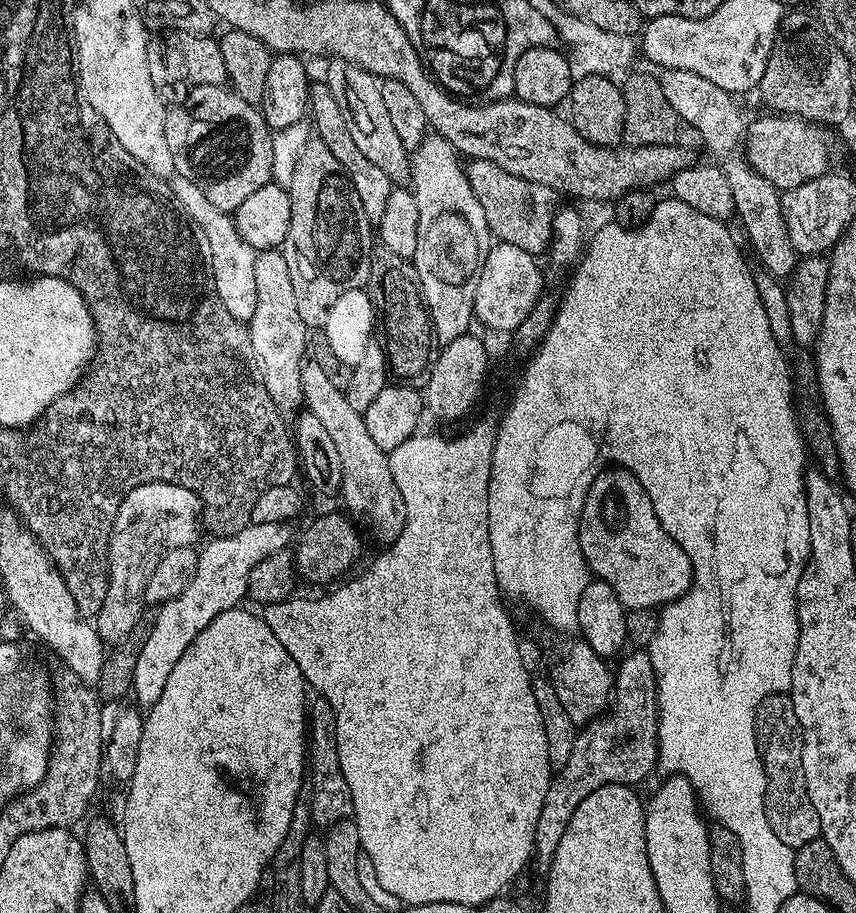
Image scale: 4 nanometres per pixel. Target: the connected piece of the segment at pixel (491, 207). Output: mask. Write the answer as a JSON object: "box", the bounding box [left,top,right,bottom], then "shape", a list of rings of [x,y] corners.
{"box":[466,159,558,257],"shape":[[[469,159],[466,171],[478,202],[482,202],[488,229],[499,243],[518,246],[518,250],[526,250],[534,257],[539,257],[540,252],[549,251],[554,239],[552,221],[558,211],[558,196],[550,186],[518,178],[502,170],[502,166],[485,160]]]}

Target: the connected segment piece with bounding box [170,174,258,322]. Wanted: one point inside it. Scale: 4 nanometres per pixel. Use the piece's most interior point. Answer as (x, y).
(233, 260)

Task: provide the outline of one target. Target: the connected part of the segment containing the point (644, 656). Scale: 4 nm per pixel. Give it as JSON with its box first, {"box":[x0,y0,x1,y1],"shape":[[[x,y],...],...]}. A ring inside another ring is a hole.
{"box":[534,651,657,870],"shape":[[[647,651],[632,652],[616,668],[615,684],[612,687],[610,707],[599,718],[593,720],[585,727],[581,727],[576,733],[574,750],[570,754],[568,764],[562,766],[553,775],[550,786],[546,790],[546,802],[542,802],[542,814],[538,814],[538,830],[534,830],[534,864],[540,870],[546,870],[552,864],[554,850],[558,850],[558,842],[562,834],[566,834],[566,826],[578,810],[582,798],[590,798],[594,790],[598,790],[607,784],[627,784],[640,786],[640,783],[653,771],[657,771],[656,762],[656,675],[652,669],[652,663]]]}

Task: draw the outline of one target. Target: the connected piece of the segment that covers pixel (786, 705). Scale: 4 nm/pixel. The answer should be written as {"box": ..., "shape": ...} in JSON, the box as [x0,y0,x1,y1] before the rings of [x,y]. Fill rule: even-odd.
{"box":[756,694,820,850],"shape":[[[788,694],[767,696],[756,711],[756,741],[762,758],[762,766],[766,770],[766,818],[770,818],[770,830],[778,834],[781,842],[786,842],[793,850],[806,846],[806,842],[820,836],[820,819],[808,797],[806,778],[802,770],[802,746],[804,745],[804,731],[800,728],[798,714],[794,714],[792,697]]]}

